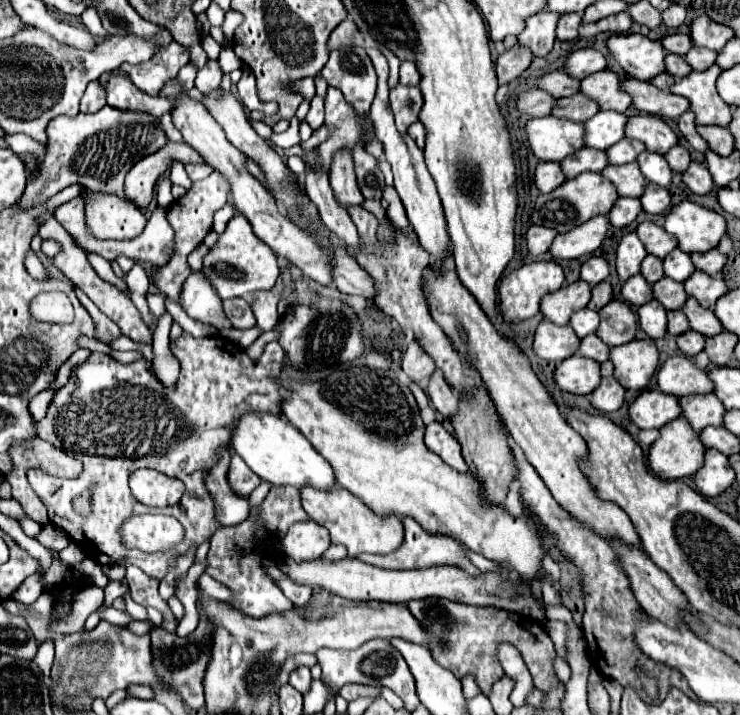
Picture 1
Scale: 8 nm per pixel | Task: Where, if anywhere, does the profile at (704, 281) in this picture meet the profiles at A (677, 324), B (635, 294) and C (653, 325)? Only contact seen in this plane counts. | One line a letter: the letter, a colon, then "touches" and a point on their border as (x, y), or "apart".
A: apart
B: apart
C: apart

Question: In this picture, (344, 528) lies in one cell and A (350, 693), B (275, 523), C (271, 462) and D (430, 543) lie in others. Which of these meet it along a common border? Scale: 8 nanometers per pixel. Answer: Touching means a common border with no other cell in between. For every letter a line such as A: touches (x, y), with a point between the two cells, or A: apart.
A: apart
B: touches (301, 504)
C: touches (317, 487)
D: touches (388, 552)

